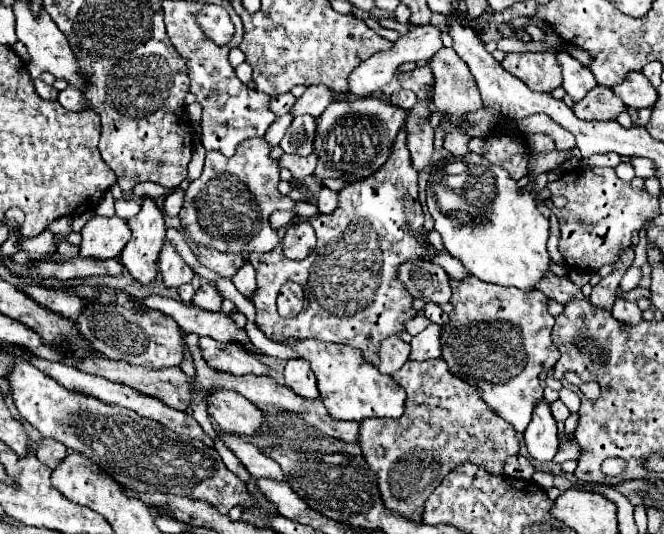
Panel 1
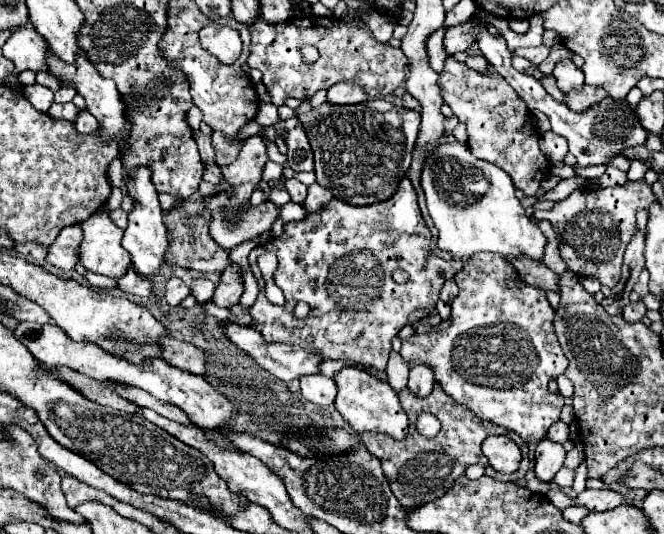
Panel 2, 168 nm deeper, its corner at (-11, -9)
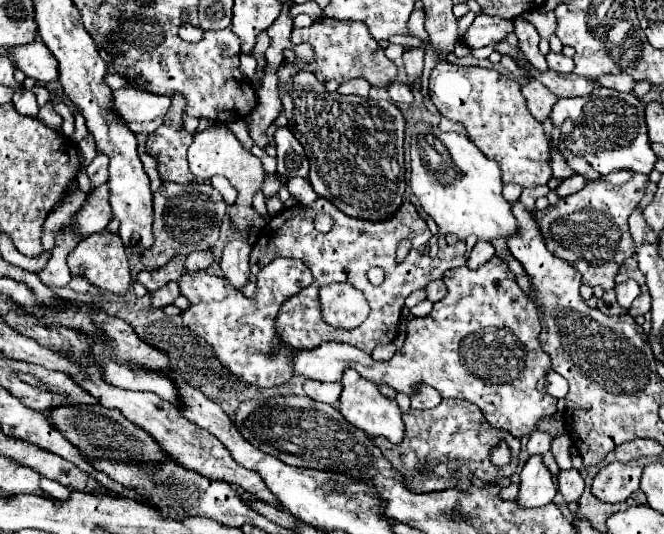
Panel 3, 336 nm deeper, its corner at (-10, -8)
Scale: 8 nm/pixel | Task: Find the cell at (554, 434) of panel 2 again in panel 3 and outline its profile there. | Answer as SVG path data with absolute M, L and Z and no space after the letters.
M534 430L534 432L530 434L528 446L526 446L526 450L528 450L528 456L534 456L534 454L544 454L544 452L548 452L548 450L550 450L550 442L552 442L552 436L550 436L550 434Z

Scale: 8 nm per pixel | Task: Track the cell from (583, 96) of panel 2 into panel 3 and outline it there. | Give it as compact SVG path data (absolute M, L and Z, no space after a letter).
M500 42L494 46L496 52L500 54L508 54L528 78L534 78L538 82L542 82L552 94L556 94L558 98L574 98L574 96L586 96L590 94L590 90L594 90L594 80L590 78L574 78L574 74L560 74L554 70L546 70L540 72L534 66L530 66L530 62L526 60L526 56L522 54L522 50L518 46L512 46L508 42Z

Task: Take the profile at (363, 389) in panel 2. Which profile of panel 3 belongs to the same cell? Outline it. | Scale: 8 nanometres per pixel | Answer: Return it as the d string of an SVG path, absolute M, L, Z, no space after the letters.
M346 370L344 378L342 378L342 386L344 386L344 390L342 390L342 396L338 400L338 404L340 404L338 410L342 412L342 416L350 424L358 426L368 436L384 436L394 444L402 442L402 438L404 438L404 422L402 422L402 412L400 412L398 404L396 404L396 400L384 398L378 392L378 388L374 386L374 382L362 378L356 370Z

